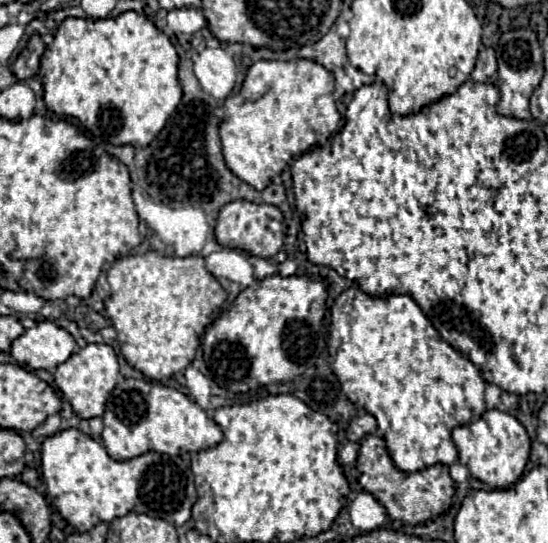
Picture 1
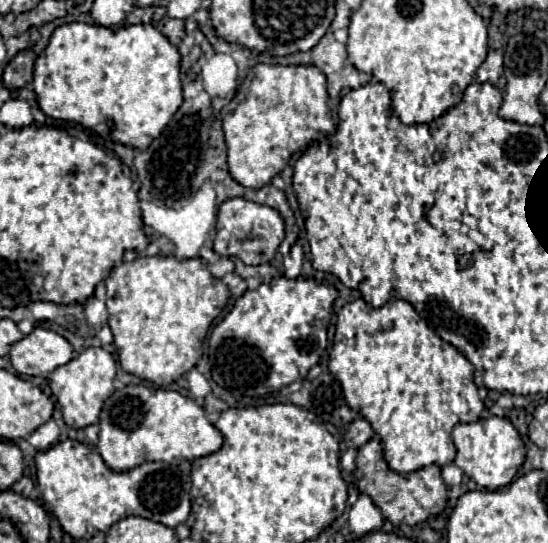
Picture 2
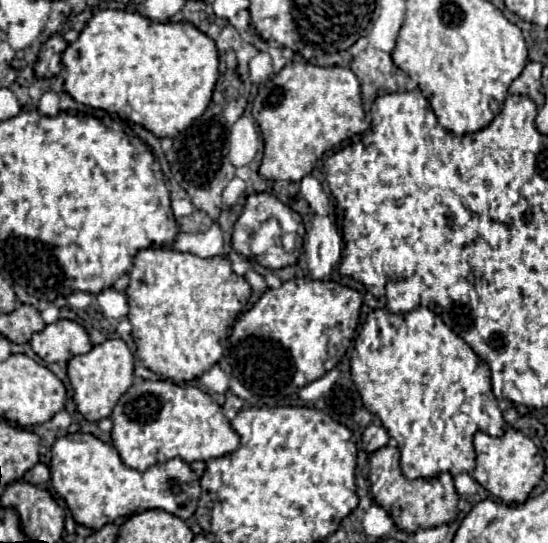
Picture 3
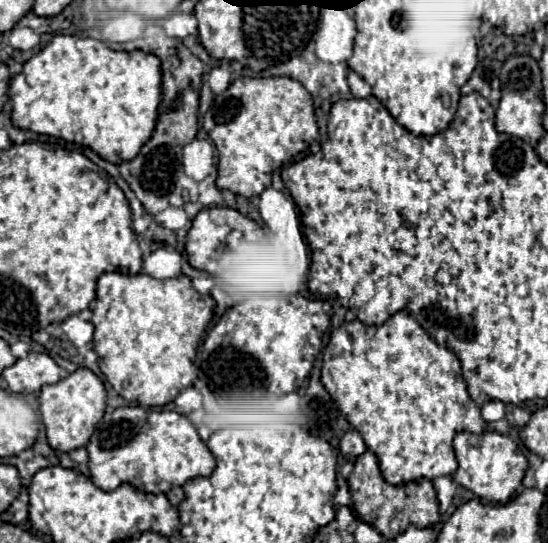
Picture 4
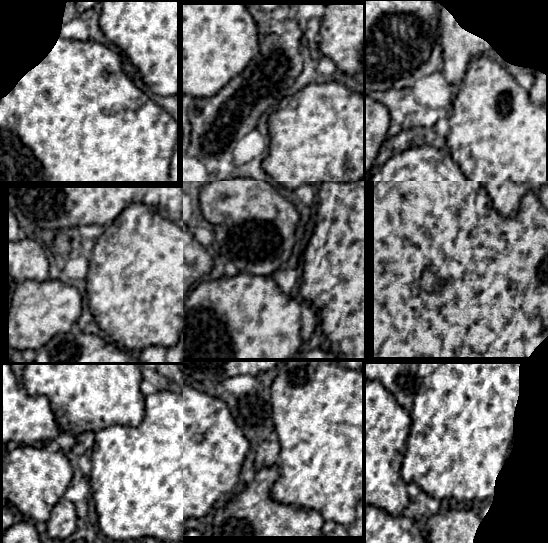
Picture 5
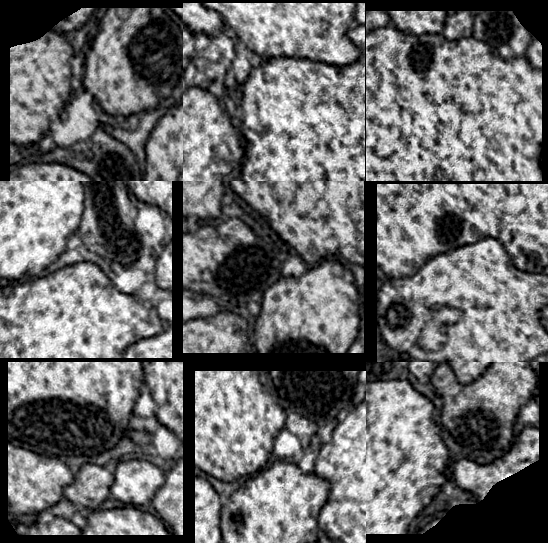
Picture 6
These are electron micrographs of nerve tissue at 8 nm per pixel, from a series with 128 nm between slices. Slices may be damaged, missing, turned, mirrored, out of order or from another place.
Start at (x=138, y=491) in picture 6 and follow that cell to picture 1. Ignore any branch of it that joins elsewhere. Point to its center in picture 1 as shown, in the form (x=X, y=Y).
(x=45, y=347)

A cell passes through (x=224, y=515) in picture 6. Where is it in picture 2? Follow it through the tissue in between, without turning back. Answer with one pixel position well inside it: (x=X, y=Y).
(x=137, y=426)

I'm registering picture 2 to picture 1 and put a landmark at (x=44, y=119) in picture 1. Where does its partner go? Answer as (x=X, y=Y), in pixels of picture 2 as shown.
(x=45, y=124)

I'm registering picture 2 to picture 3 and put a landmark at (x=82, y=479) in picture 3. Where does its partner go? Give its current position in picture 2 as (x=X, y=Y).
(x=67, y=492)

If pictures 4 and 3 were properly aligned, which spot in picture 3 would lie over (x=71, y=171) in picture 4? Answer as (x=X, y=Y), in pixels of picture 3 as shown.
(x=112, y=145)

